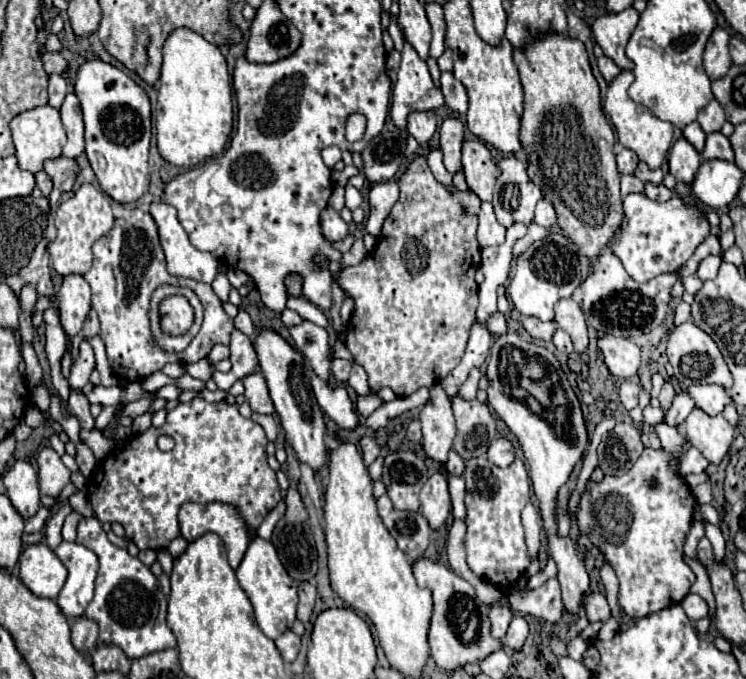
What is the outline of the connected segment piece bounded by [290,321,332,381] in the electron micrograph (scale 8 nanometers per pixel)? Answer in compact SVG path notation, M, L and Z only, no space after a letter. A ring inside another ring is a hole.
M304 321L302 325L296 325L290 329L290 335L296 343L296 349L302 351L306 361L312 365L314 373L322 381L330 381L330 363L332 363L332 349L328 343L326 329Z

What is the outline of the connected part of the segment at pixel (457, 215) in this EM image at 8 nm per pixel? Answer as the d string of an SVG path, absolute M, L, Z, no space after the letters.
M414 157L408 165L408 171L400 177L400 199L396 201L396 205L392 207L392 211L388 215L392 225L382 225L376 249L372 253L368 253L368 257L358 267L346 267L342 271L340 287L344 291L348 291L350 297L354 299L354 315L350 317L350 325L348 325L350 331L346 331L346 347L354 355L354 361L366 369L370 387L374 387L374 389L390 387L398 397L408 397L414 391L418 391L420 387L432 387L432 385L440 383L440 379L444 379L460 363L466 343L468 343L468 331L474 325L474 317L476 317L476 309L478 309L478 285L474 281L474 273L480 267L480 247L476 241L478 211L480 211L480 199L472 191L466 191L466 193L458 191L458 197L450 197L450 193L446 193L444 185L438 185L438 181L434 179L426 159Z

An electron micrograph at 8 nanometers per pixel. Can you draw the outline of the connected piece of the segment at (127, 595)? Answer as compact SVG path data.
M82 517L78 523L76 543L96 553L100 569L96 577L96 593L86 609L86 617L96 621L100 627L102 645L118 645L124 655L134 661L150 653L176 647L176 637L166 625L166 597L152 571L132 557L126 549L116 547L108 541L100 521L96 517Z

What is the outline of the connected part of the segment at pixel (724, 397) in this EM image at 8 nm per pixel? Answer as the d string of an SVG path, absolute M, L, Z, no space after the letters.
M692 385L688 389L688 395L694 399L696 407L702 409L708 415L718 415L726 403L730 403L730 397L726 389L718 385Z

